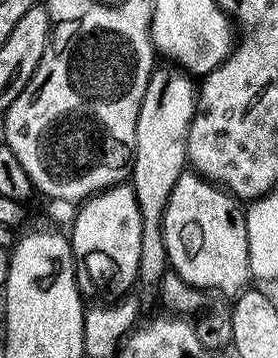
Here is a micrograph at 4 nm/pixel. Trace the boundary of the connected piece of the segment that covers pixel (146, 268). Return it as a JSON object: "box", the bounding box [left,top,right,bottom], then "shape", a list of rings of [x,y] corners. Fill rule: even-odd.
{"box":[129,65,197,284],"shape":[[[178,65],[162,66],[151,71],[151,79],[141,100],[135,152],[129,167],[129,185],[135,190],[143,221],[139,278],[151,284],[158,283],[169,266],[163,243],[163,213],[165,204],[169,204],[173,184],[177,184],[188,165],[187,133],[197,109],[197,86],[191,83],[194,82],[192,75]]]}

